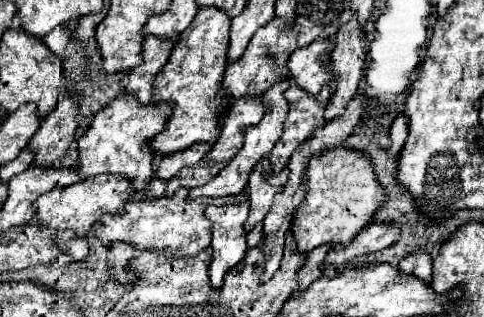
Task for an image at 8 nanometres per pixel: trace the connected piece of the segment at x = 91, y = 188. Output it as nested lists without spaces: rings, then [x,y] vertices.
[[[96,175],[66,187],[56,187],[36,199],[36,225],[50,227],[54,231],[70,229],[76,233],[76,239],[86,237],[86,233],[92,229],[92,225],[104,215],[104,213],[118,213],[124,209],[126,199],[130,197],[130,183],[126,177],[120,175]]]

